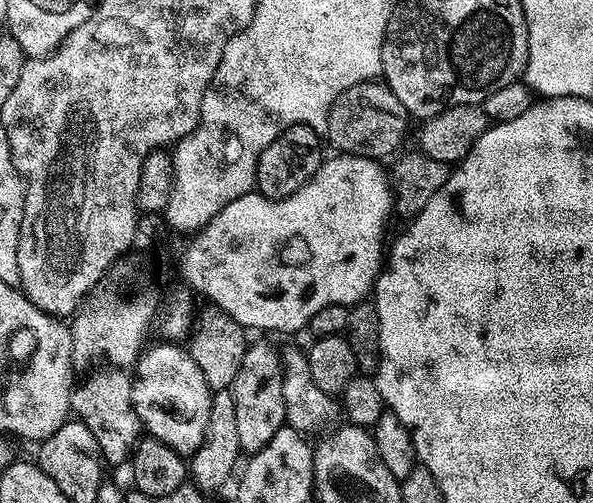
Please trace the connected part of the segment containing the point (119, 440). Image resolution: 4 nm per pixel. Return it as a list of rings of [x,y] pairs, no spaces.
[[[99,368],[86,382],[78,381],[73,387],[71,410],[74,415],[91,428],[91,436],[95,436],[95,444],[99,444],[99,452],[106,463],[121,466],[130,461],[133,449],[143,437],[143,427],[133,407],[132,377],[128,378],[121,368]]]

